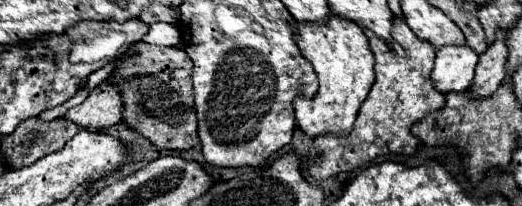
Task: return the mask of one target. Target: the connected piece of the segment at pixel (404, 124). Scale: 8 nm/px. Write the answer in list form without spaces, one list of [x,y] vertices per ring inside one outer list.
[[[394,19],[392,39],[404,47],[406,57],[398,57],[394,51],[390,51],[390,47],[382,39],[378,39],[372,31],[364,33],[370,39],[370,47],[376,57],[376,83],[370,89],[368,99],[364,101],[356,125],[348,137],[322,135],[314,139],[312,149],[308,153],[308,173],[318,181],[324,181],[344,171],[360,169],[362,165],[378,157],[414,155],[420,141],[412,137],[410,133],[412,125],[422,121],[428,113],[438,111],[446,105],[446,97],[434,89],[430,79],[436,55],[436,49],[430,43],[418,39],[412,33],[412,29],[398,19]]]

